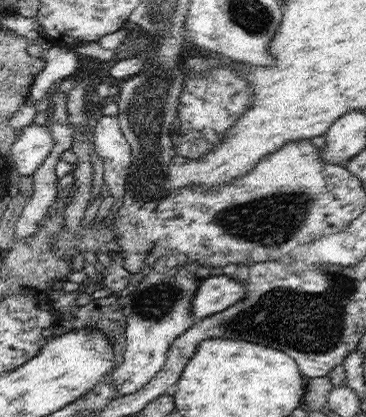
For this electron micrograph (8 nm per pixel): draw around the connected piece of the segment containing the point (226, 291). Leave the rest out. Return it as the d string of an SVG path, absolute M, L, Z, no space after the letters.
M225 274L209 276L200 282L192 301L195 321L219 313L241 300L247 293L247 284L236 281Z

